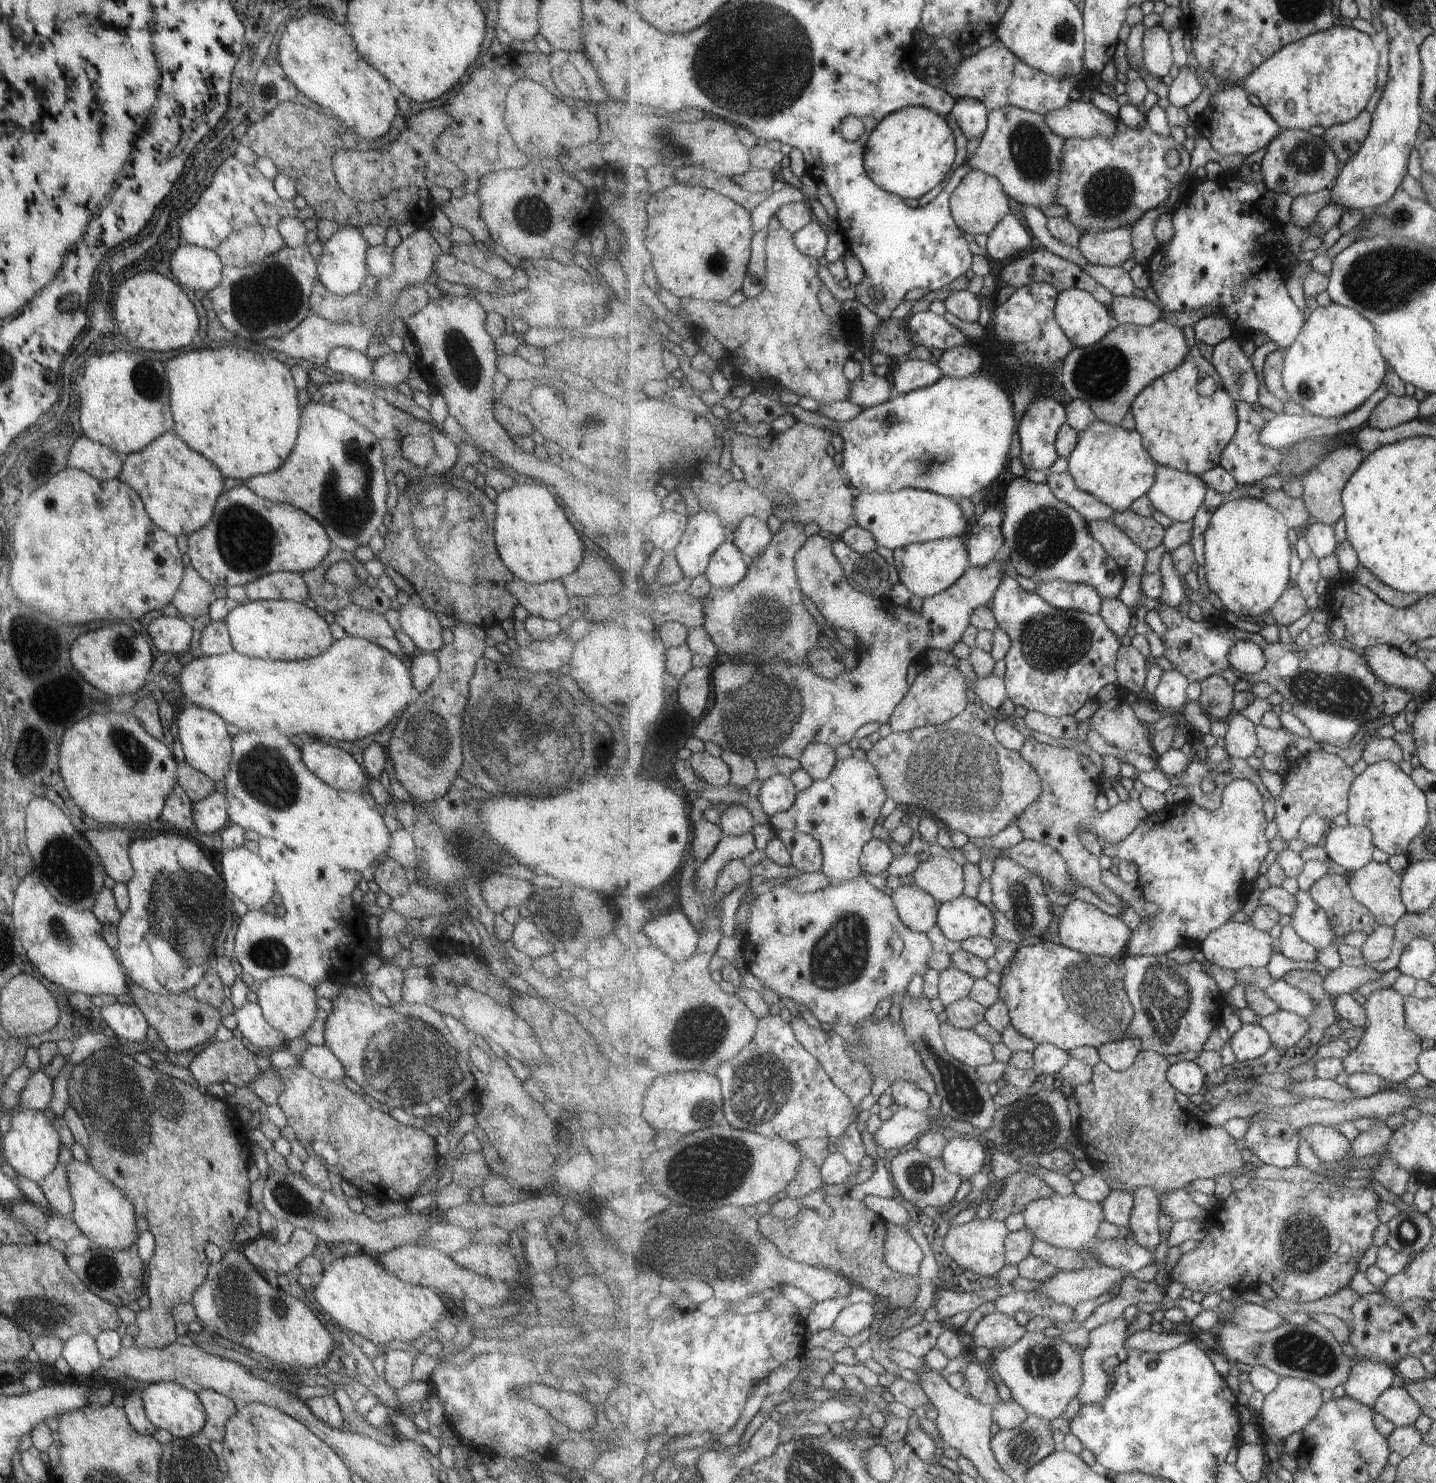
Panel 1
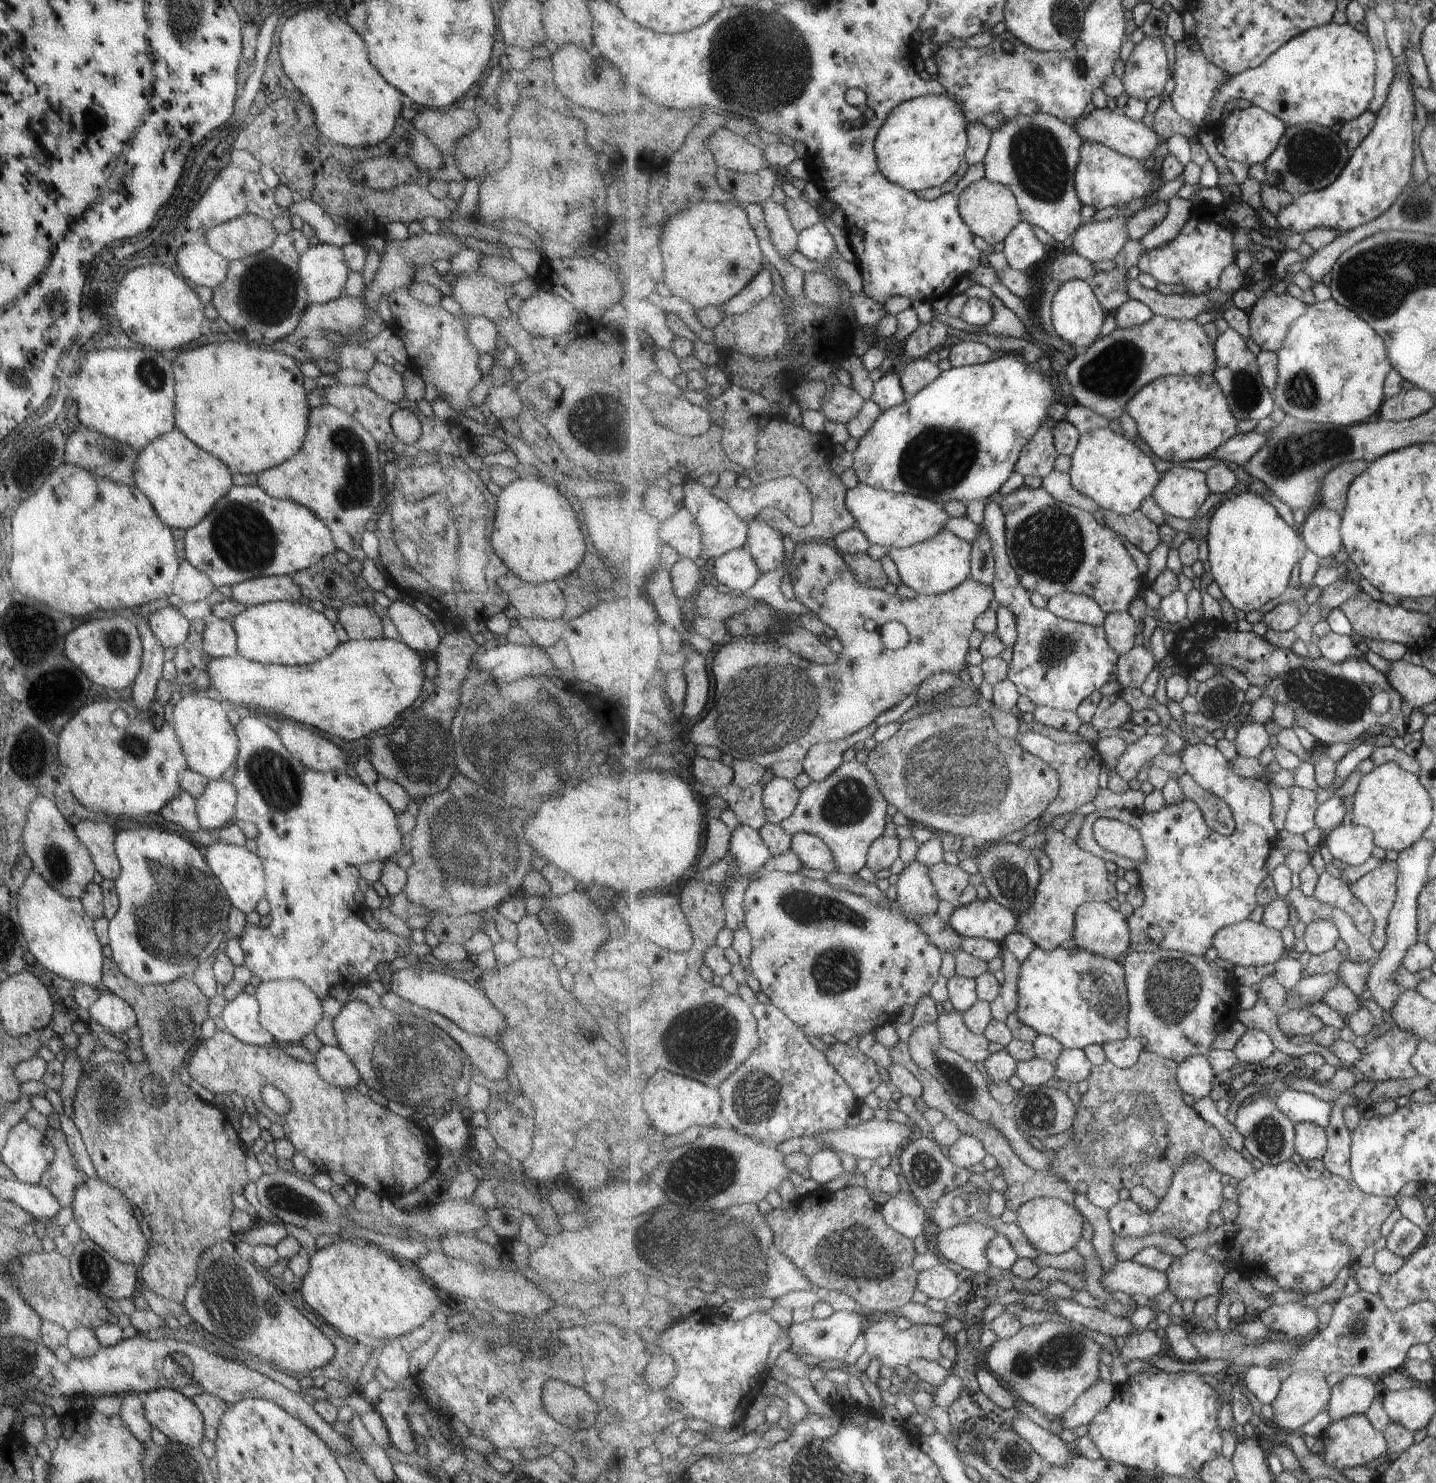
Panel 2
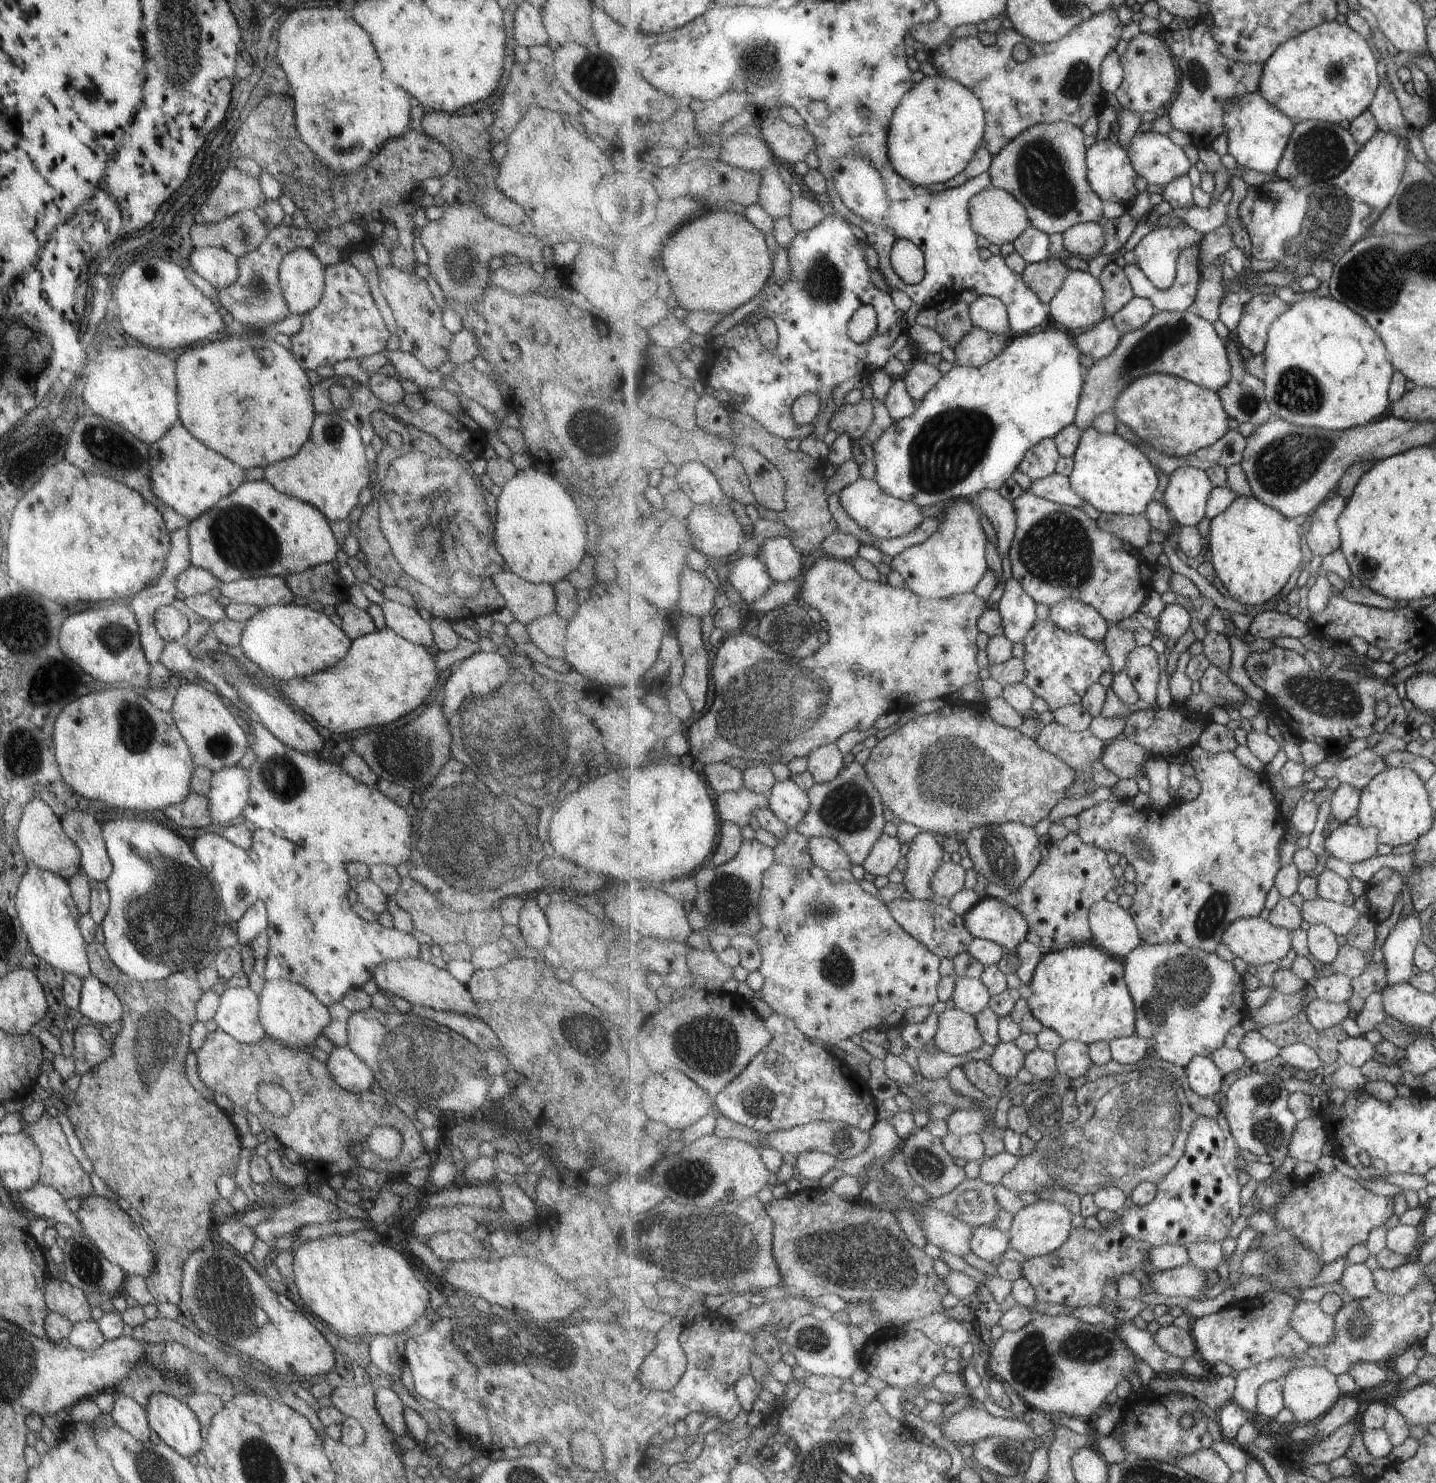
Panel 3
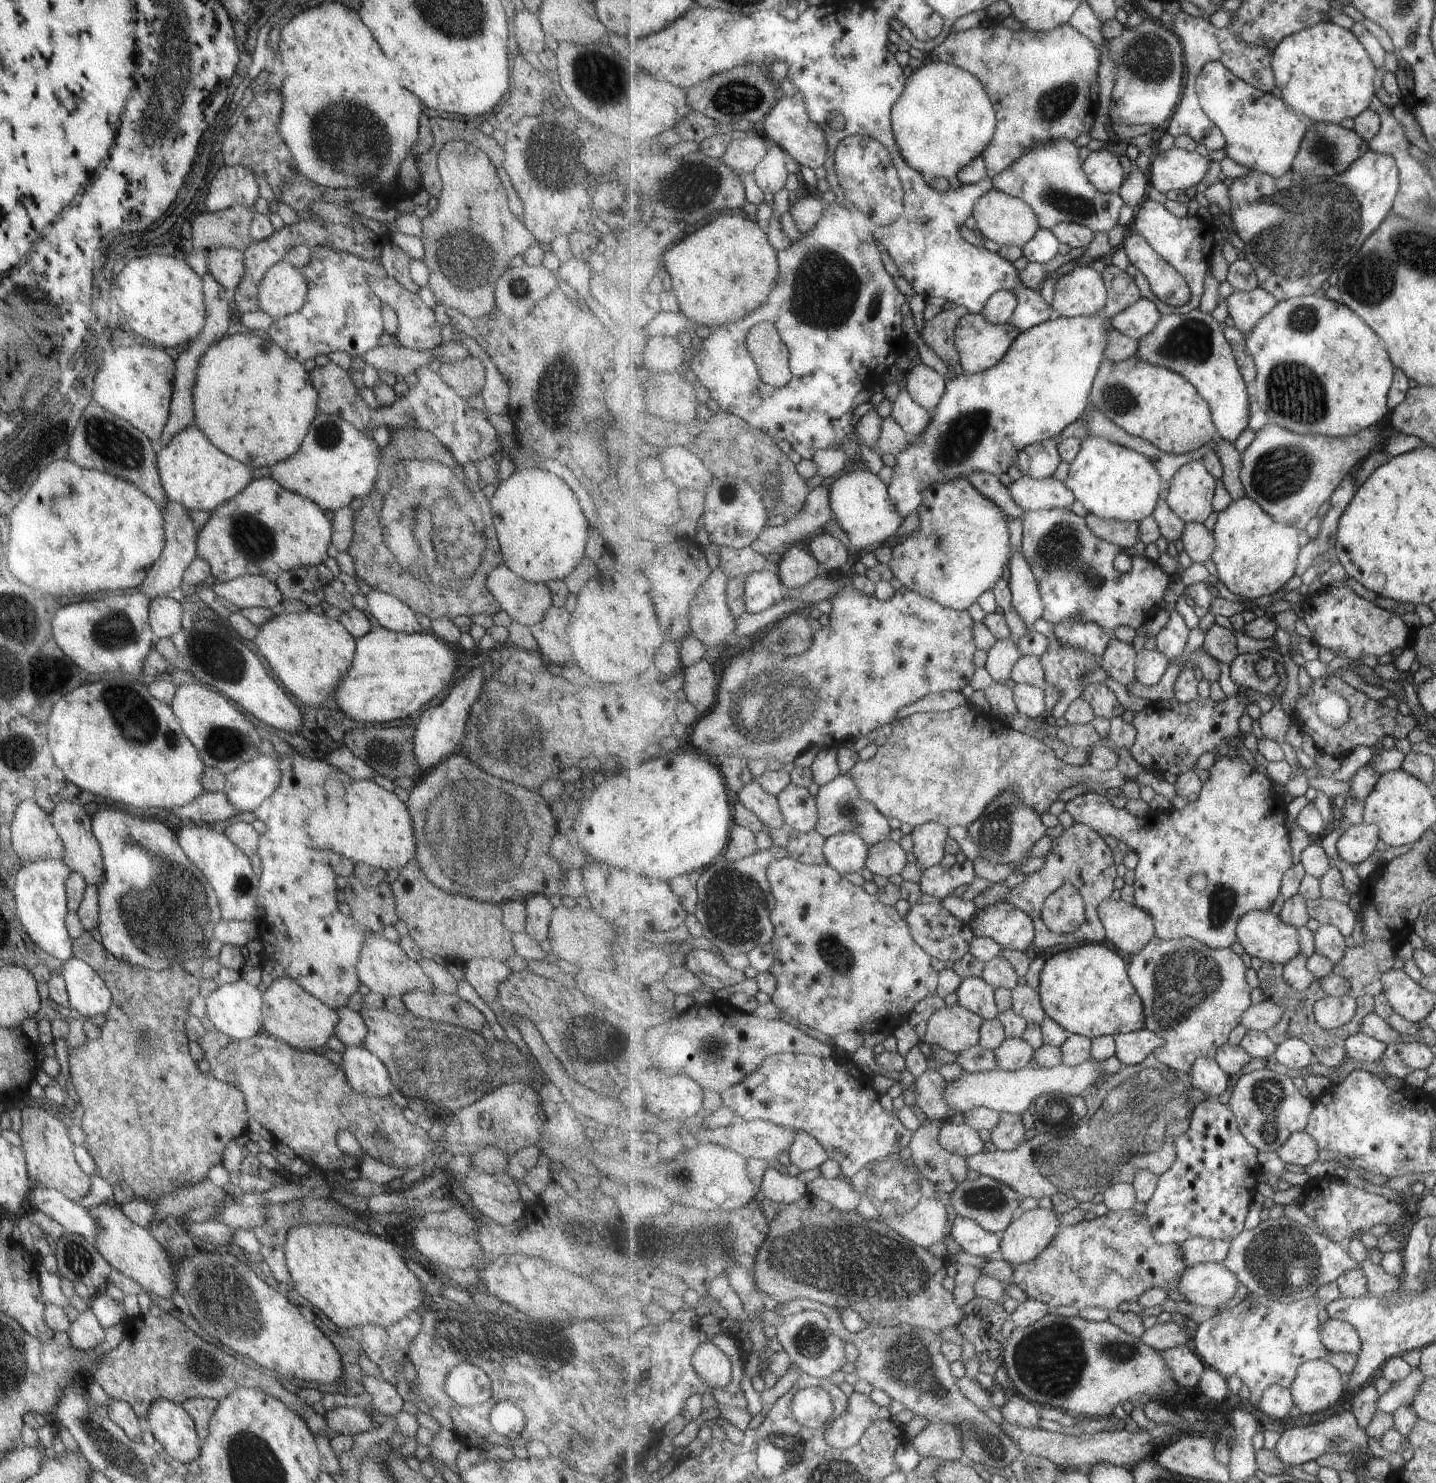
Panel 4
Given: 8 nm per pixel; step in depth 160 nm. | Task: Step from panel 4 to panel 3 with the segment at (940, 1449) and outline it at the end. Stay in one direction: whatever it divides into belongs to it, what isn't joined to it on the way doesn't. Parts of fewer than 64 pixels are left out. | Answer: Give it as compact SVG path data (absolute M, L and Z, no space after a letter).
M969 1406L941 1423L942 1436L957 1447L964 1444L976 1446L991 1437L1039 1441L1034 1428L1019 1419L995 1417L979 1406Z

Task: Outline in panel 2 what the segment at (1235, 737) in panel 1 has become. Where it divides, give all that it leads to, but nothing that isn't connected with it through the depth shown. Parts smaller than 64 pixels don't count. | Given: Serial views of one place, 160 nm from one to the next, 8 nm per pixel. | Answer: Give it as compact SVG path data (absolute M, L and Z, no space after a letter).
M1243 723L1237 728L1233 742L1239 755L1258 757L1269 747L1269 732L1263 723Z

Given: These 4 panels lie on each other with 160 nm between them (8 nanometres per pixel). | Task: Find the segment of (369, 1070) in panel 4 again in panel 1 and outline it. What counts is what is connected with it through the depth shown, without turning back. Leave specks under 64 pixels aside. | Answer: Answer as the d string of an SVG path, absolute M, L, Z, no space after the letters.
M307 1045L296 1064L320 1079L336 1081L344 1076L343 1067L325 1045Z

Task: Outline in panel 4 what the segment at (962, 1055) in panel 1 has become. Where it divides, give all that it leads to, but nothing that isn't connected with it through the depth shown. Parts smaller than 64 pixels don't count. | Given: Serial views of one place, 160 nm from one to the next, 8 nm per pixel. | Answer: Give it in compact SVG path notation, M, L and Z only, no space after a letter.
M963 1006L944 1007L930 1016L928 1030L922 1040L930 1046L941 1046L958 1054L980 1045L980 1031L984 1023L979 1014Z

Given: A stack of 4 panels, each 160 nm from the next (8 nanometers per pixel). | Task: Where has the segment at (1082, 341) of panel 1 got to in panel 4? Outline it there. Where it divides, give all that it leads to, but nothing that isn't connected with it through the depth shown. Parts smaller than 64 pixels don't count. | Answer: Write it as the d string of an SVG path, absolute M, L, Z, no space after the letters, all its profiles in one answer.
M1085 265L1064 274L1056 284L1052 308L1060 317L1092 316L1106 308L1108 291L1102 272Z

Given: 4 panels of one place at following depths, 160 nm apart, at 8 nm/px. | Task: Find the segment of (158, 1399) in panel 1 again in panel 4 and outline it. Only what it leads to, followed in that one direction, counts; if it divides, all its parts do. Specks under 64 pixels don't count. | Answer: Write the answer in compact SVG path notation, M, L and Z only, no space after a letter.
M155 1400L146 1418L149 1432L156 1446L183 1464L195 1460L200 1452L201 1441L197 1438L191 1418L180 1405L167 1400Z

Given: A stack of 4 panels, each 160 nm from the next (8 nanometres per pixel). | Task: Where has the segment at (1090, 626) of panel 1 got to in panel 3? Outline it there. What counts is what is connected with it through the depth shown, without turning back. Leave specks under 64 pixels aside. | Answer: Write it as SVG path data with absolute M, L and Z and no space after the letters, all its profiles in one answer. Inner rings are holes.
M994 490L980 492L976 500L995 530L999 554L1001 556L1009 555L1018 527L1014 502L1003 498L998 491ZM1047 617L1045 620L1037 619L1033 628L1022 640L1022 643L1026 648L1022 659L1027 669L1027 674L1023 681L1025 681L1025 684L1031 688L1036 696L1048 702L1052 713L1067 705L1081 705L1082 700L1086 698L1087 691L1095 683L1100 682L1103 674L1113 672L1114 670L1111 657L1106 652L1104 641L1091 640L1081 633L1072 633L1067 629L1062 629L1050 617Z

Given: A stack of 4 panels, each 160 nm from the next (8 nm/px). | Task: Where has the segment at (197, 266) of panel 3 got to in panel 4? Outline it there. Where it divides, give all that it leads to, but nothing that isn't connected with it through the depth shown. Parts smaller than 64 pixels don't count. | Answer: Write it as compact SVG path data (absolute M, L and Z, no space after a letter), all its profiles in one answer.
M219 247L204 253L207 271L219 286L232 293L243 276L243 251Z

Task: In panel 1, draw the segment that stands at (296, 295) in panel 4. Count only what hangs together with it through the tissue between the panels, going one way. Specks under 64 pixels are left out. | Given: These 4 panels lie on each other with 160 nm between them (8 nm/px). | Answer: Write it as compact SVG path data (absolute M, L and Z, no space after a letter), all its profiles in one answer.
M355 225L339 227L323 244L319 262L316 264L316 278L333 294L346 295L363 287L363 280L368 272L365 268L367 245L363 235Z

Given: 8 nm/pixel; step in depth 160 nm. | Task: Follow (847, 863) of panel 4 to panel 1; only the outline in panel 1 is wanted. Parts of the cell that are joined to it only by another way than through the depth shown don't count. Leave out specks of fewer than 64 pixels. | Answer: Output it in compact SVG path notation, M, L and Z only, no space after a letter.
M787 829L778 831L778 838L787 845L791 853L792 866L802 873L819 873L824 867L820 842L813 836Z

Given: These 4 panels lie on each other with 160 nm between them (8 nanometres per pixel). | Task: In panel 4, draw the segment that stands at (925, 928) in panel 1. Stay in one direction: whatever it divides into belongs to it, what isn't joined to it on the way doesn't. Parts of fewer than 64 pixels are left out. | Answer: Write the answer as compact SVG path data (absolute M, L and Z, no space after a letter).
M929 822L913 829L913 854L920 863L920 870L941 864L950 839L948 829L941 822Z

